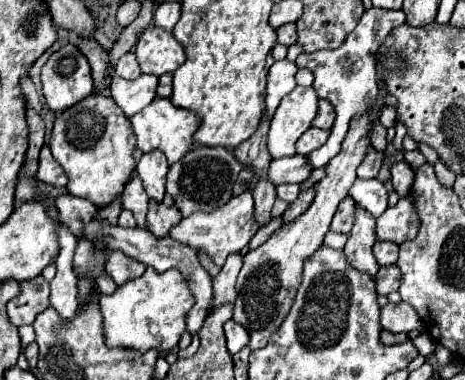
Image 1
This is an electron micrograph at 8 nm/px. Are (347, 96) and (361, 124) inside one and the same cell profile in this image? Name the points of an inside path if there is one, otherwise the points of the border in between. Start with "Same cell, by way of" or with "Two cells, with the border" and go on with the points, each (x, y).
Two cells, with the border (326, 166), (340, 152), (349, 129), (350, 121), (357, 114), (362, 114), (363, 110), (368, 109), (376, 100), (377, 68), (379, 65)

